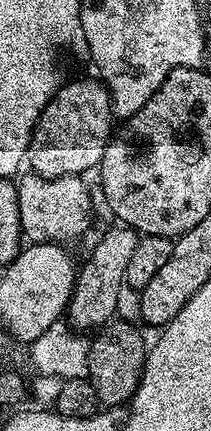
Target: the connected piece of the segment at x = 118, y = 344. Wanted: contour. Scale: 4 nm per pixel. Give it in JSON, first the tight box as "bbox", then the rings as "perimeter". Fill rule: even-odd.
{"bbox":[86,317,148,408],"perimeter":[[[122,317],[103,324],[94,332],[93,338],[87,348],[86,378],[91,380],[96,400],[104,408],[121,407],[139,387],[139,378],[143,375],[143,366],[147,360],[148,344],[143,344],[142,333]]]}

